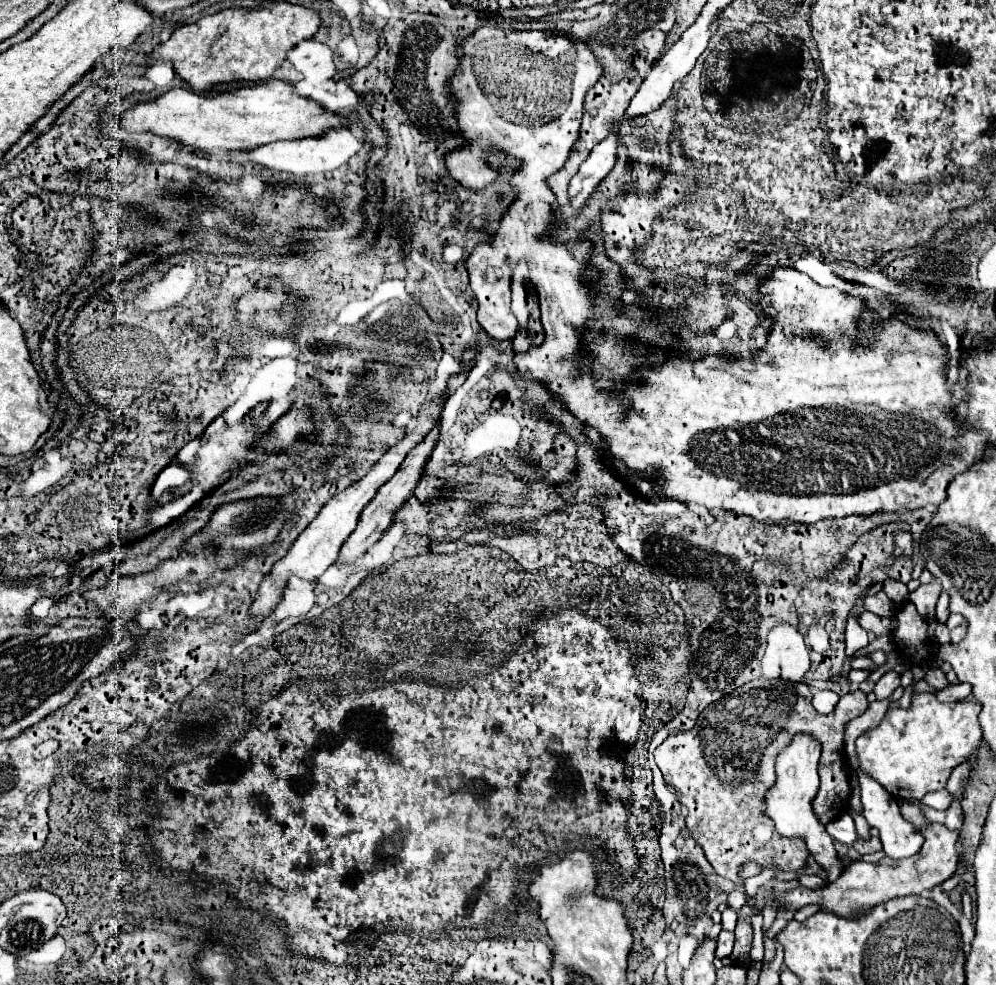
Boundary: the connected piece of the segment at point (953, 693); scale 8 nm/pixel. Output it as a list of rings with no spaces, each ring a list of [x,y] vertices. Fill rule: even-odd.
[[[958,683],[958,685],[948,685],[946,689],[938,691],[936,697],[942,703],[952,703],[952,701],[964,701],[968,699],[972,693],[972,685],[970,683]]]

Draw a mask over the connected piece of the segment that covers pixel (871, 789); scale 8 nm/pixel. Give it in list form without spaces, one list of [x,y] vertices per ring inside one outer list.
[[[858,773],[860,775],[860,793],[862,793],[862,815],[866,817],[866,821],[876,827],[882,835],[882,845],[884,845],[884,853],[890,857],[890,859],[902,859],[902,857],[912,857],[920,851],[922,843],[924,843],[924,837],[922,833],[910,825],[910,821],[906,821],[902,815],[900,815],[899,807],[897,805],[896,798],[892,796],[880,783],[876,783],[872,777],[864,775],[864,773]]]

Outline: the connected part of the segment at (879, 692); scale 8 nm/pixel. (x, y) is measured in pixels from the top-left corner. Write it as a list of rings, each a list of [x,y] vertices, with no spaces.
[[[888,671],[874,687],[874,693],[876,693],[876,699],[886,699],[890,697],[896,689],[900,687],[900,675],[894,673],[894,671]]]

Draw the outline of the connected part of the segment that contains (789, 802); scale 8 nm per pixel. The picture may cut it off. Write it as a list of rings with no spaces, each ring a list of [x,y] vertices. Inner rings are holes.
[[[798,733],[792,737],[790,745],[782,749],[776,757],[776,781],[766,791],[764,797],[764,813],[776,825],[776,831],[782,837],[800,837],[806,843],[806,849],[812,853],[818,865],[822,865],[828,873],[828,881],[836,881],[842,873],[840,859],[836,857],[834,839],[826,833],[826,827],[818,821],[812,809],[812,799],[818,793],[818,759],[820,759],[820,741],[810,733]]]

